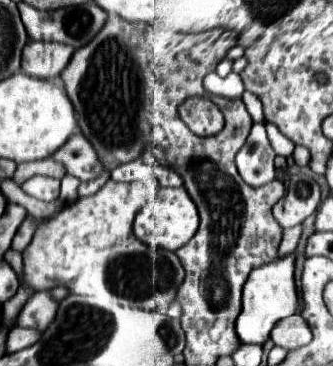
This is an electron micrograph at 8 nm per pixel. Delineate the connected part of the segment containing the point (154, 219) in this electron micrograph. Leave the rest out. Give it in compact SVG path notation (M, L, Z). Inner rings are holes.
M166 188L166 190L160 190L160 194L138 212L134 220L134 234L138 240L154 248L164 248L174 252L196 234L198 224L200 224L200 216L188 192L184 188Z

